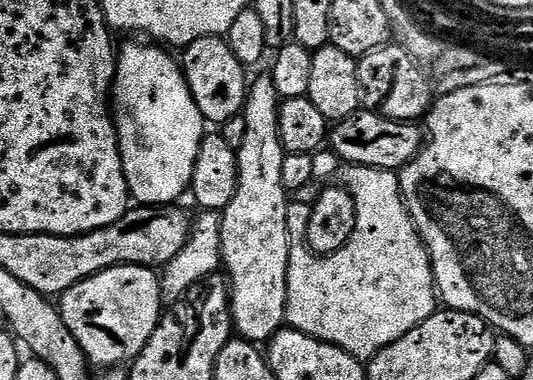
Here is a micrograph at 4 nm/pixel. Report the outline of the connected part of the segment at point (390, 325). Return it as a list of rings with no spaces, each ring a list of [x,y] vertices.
[[[348,165],[345,170],[342,184],[356,204],[356,226],[350,239],[337,253],[317,255],[308,251],[305,257],[295,258],[288,271],[286,321],[291,328],[319,341],[337,345],[362,363],[367,363],[390,347],[390,343],[414,331],[418,323],[430,319],[430,315],[438,309],[438,294],[432,260],[416,230],[414,219],[408,213],[399,176],[390,169],[365,165]]]

